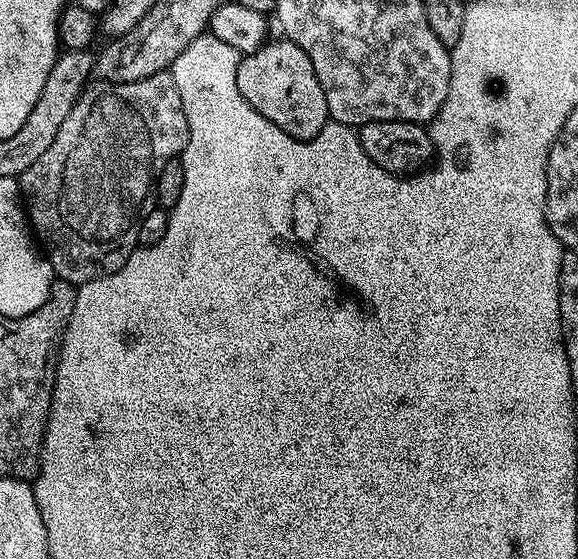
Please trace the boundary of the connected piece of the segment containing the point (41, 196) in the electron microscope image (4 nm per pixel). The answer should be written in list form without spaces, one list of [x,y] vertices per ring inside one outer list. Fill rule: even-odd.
[[[170,72],[133,83],[95,83],[84,88],[49,151],[17,178],[30,228],[48,263],[57,265],[51,269],[58,280],[82,283],[119,269],[127,232],[132,232],[144,208],[143,200],[152,192],[159,172],[182,154],[188,139],[187,116]]]

